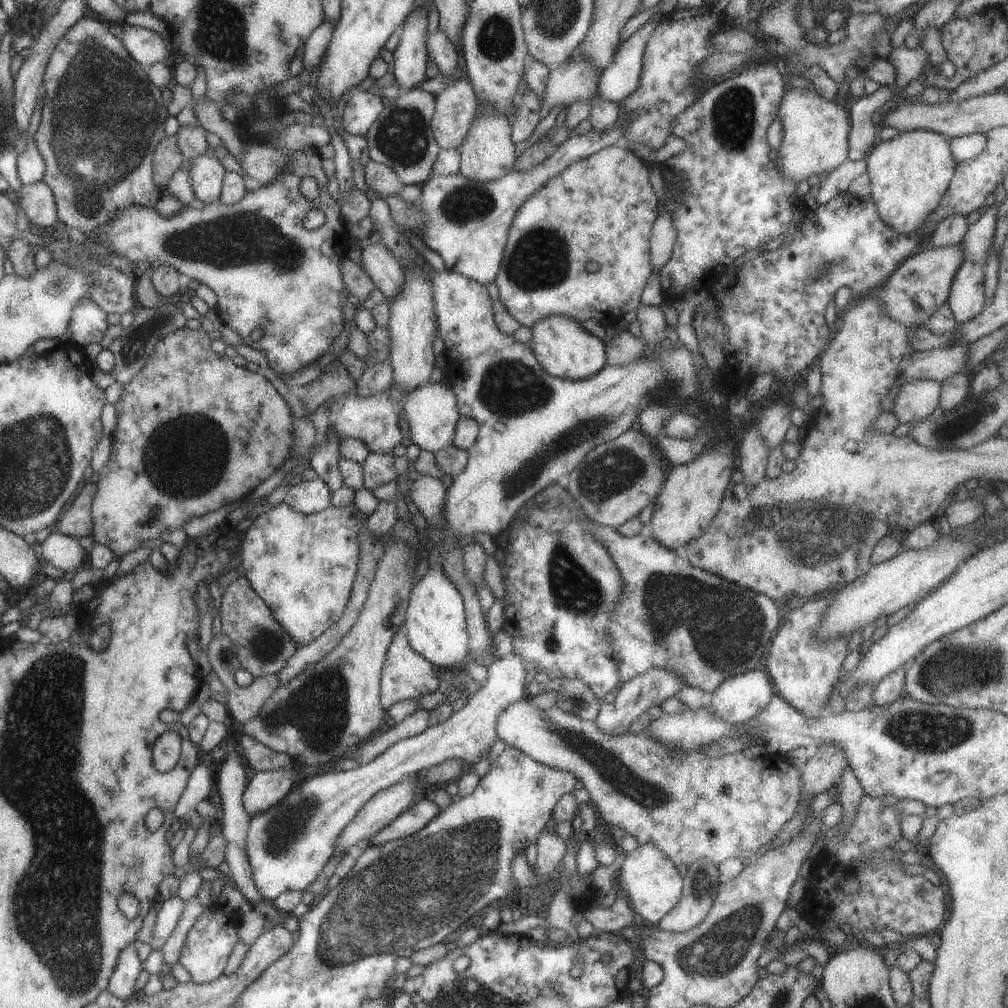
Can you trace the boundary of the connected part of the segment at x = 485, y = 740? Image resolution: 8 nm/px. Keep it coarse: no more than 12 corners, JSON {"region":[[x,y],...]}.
{"region":[[523,658],[445,722],[353,770],[297,781],[249,820],[252,884],[303,893],[379,790],[451,758],[481,761],[526,692]]}

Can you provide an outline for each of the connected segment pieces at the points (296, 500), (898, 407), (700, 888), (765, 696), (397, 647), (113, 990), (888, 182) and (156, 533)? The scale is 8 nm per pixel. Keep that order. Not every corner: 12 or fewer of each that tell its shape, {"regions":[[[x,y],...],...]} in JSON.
{"regions":[[[316,477],[289,487],[282,502],[295,512],[328,508],[327,484]],[[912,379],[899,386],[891,413],[901,424],[937,408],[941,384]],[[699,858],[681,871],[679,902],[656,927],[693,928],[707,915],[717,866]],[[753,669],[723,680],[703,705],[740,724],[774,694]],[[405,632],[391,640],[380,673],[383,710],[438,690],[434,667]],[[133,944],[121,948],[105,988],[109,997],[124,1002],[141,964]],[[925,130],[863,160],[875,212],[897,236],[933,214],[956,164]],[[202,330],[122,387],[90,505],[120,559],[250,494],[287,404]]]}

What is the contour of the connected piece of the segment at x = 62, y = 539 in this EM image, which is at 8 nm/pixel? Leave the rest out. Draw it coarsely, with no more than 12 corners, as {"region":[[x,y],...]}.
{"region":[[52,532],[40,559],[70,576],[83,562],[74,537]]}

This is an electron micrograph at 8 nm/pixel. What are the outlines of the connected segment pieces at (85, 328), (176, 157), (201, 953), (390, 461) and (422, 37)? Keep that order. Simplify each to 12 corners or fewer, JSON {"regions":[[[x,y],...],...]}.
{"regions":[[[83,300],[71,312],[70,342],[99,343],[107,314]],[[176,136],[152,153],[153,182],[164,190],[183,158]],[[216,903],[195,918],[178,962],[191,983],[224,974],[239,913]],[[369,452],[362,488],[373,491],[396,478],[395,456]],[[412,9],[395,34],[396,87],[425,81],[427,11]]]}

